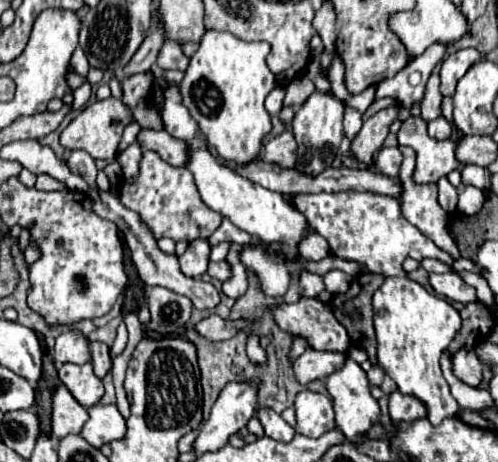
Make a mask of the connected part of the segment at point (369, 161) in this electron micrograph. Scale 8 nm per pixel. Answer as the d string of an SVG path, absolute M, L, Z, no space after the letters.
M400 103L378 111L368 121L364 121L364 127L354 137L352 153L356 155L358 161L368 165L368 171L376 173L376 165L374 165L372 157L382 147L382 143L384 143L384 139L386 139L386 135L390 131L390 125L398 119L398 111L400 111Z

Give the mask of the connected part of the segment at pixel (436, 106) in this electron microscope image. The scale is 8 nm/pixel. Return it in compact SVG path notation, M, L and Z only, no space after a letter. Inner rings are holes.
M432 73L430 79L428 79L428 85L426 85L424 101L422 101L422 105L420 105L420 109L422 109L422 119L432 121L432 119L440 117L440 115L442 115L442 111L440 111L440 103L442 103L440 77L438 77L438 73Z

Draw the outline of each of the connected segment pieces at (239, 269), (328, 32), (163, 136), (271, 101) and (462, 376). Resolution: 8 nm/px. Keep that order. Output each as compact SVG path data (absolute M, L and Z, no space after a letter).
M234 243L230 247L230 253L228 253L228 263L232 267L232 277L228 281L224 281L224 285L222 285L222 291L232 299L238 299L240 295L244 295L244 291L248 287L248 275L246 275L244 265L238 259L238 251L240 251L240 247Z
M330 1L322 3L322 7L316 11L314 15L314 29L318 31L318 35L324 41L324 49L326 51L334 51L334 41L336 41L336 29L334 29L334 5Z
M142 127L138 133L138 145L150 151L156 151L166 163L174 167L182 167L186 163L186 147L182 141L172 139L164 129L146 129Z
M278 85L278 87L274 87L274 91L266 97L266 111L268 111L270 115L278 115L278 113L280 113L284 95L286 95L286 87L284 87L284 85Z
M462 347L452 357L452 371L462 383L468 383L470 387L478 387L482 383L482 363L474 353L468 353L466 347Z

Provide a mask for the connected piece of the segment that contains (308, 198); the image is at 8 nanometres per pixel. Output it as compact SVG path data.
M370 191L308 193L308 195L292 197L292 203L306 217L310 229L320 233L328 241L330 251L336 257L358 261L364 267L368 267L366 271L378 271L378 273L384 275L382 287L374 293L374 327L376 327L376 339L378 339L378 363L386 371L386 375L390 375L396 381L400 393L412 395L412 397L420 399L426 405L426 409L428 409L426 419L432 425L442 423L442 419L446 419L446 417L454 417L460 411L460 407L458 407L456 399L452 397L446 379L442 377L440 357L442 357L442 351L454 339L454 335L460 331L462 319L460 319L458 311L446 299L428 293L416 281L410 281L406 277L406 271L402 269L402 261L406 257L416 259L417 261L421 261L424 258L432 258L449 265L454 262L452 257L438 248L428 237L424 237L422 231L418 231L418 227L414 227L402 215L400 201L398 199L390 199L388 195L370 195Z

